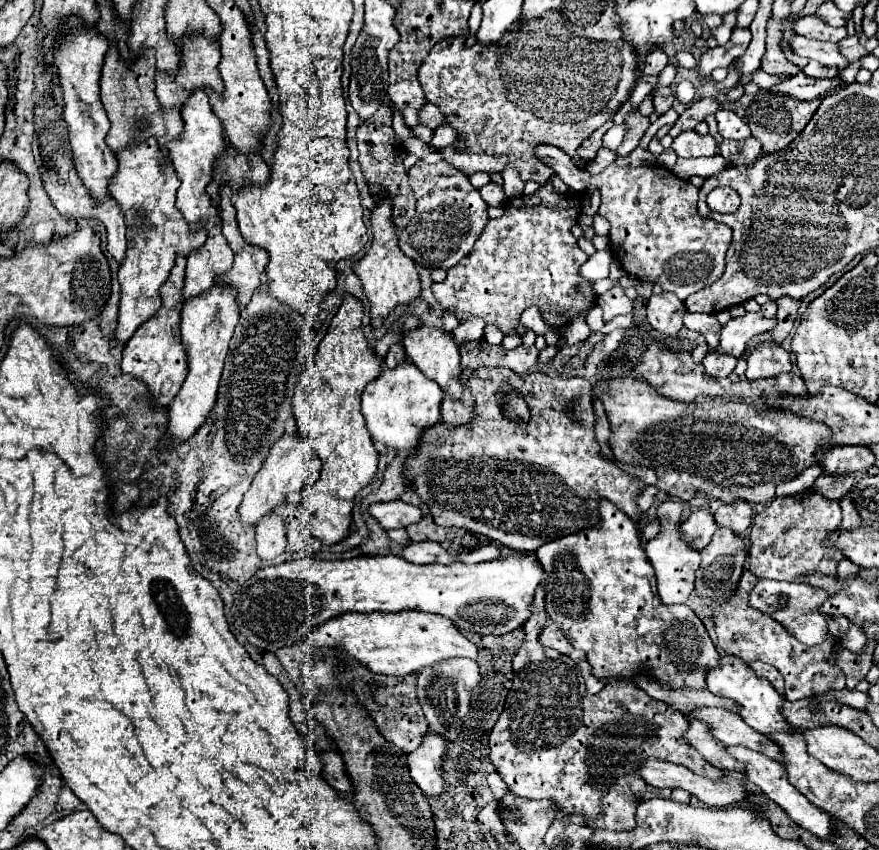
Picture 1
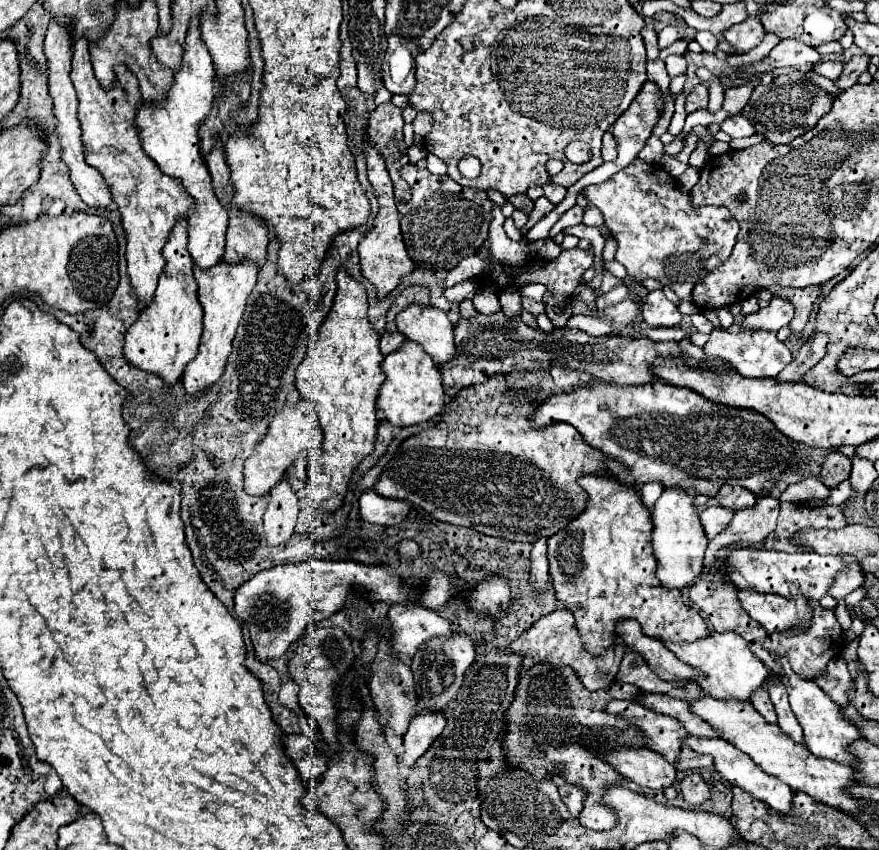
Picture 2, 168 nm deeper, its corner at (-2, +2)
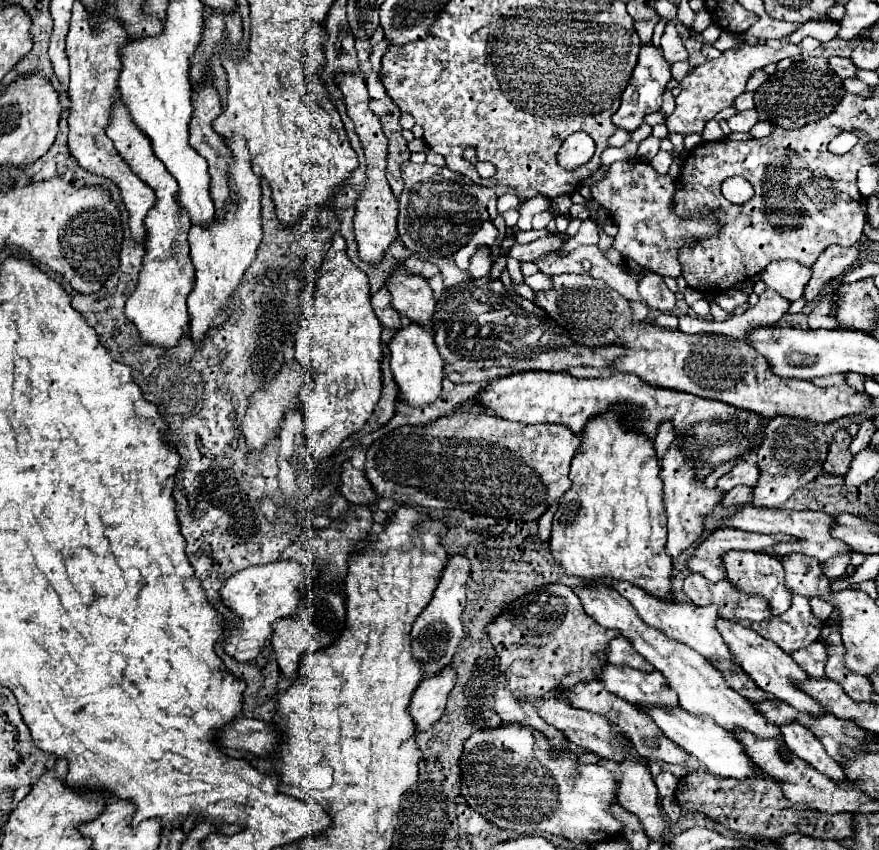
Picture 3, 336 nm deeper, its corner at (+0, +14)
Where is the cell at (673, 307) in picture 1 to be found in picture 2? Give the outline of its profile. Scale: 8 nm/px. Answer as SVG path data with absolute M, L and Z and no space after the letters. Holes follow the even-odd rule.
M654 290L646 296L644 306L642 306L642 320L648 326L662 326L662 328L670 328L670 326L678 326L682 320L682 314L678 310L678 306L674 306L662 290Z

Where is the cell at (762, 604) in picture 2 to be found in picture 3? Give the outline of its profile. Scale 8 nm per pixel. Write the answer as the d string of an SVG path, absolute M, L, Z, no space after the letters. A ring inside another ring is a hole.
M726 552L724 554L724 564L726 564L726 572L728 572L728 580L730 584L746 594L760 594L768 600L770 610L774 616L780 616L782 612L786 612L790 608L790 600L792 600L792 592L786 588L784 582L784 568L782 562L774 556L768 554L760 554L760 552Z

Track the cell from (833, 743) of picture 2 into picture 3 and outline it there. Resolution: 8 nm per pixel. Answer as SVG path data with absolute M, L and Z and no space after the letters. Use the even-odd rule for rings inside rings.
M720 618L716 622L718 632L724 636L726 644L730 646L730 652L736 656L736 662L744 668L744 672L768 694L784 700L786 704L790 704L792 708L798 708L798 712L806 712L814 718L824 716L826 710L822 708L822 704L818 704L818 700L814 700L812 696L806 696L798 684L802 684L802 680L808 680L806 672L802 672L802 668L798 668L798 664L794 662L792 656L788 656L778 644L774 644L772 640L762 638L758 632L754 632L752 628L744 628L736 622L728 622L724 618Z

